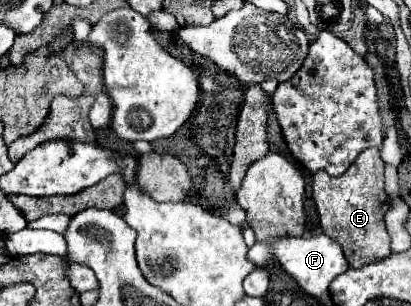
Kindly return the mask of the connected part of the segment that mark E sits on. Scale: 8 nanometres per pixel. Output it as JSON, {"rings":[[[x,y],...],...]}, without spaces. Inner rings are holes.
{"rings":[[[370,147],[360,153],[350,169],[340,177],[330,177],[324,171],[316,171],[312,175],[312,197],[318,209],[320,229],[344,249],[344,257],[354,269],[390,255],[390,237],[384,223],[384,215],[390,205],[388,195],[384,193],[382,173],[384,161],[380,159],[378,149]]]}

